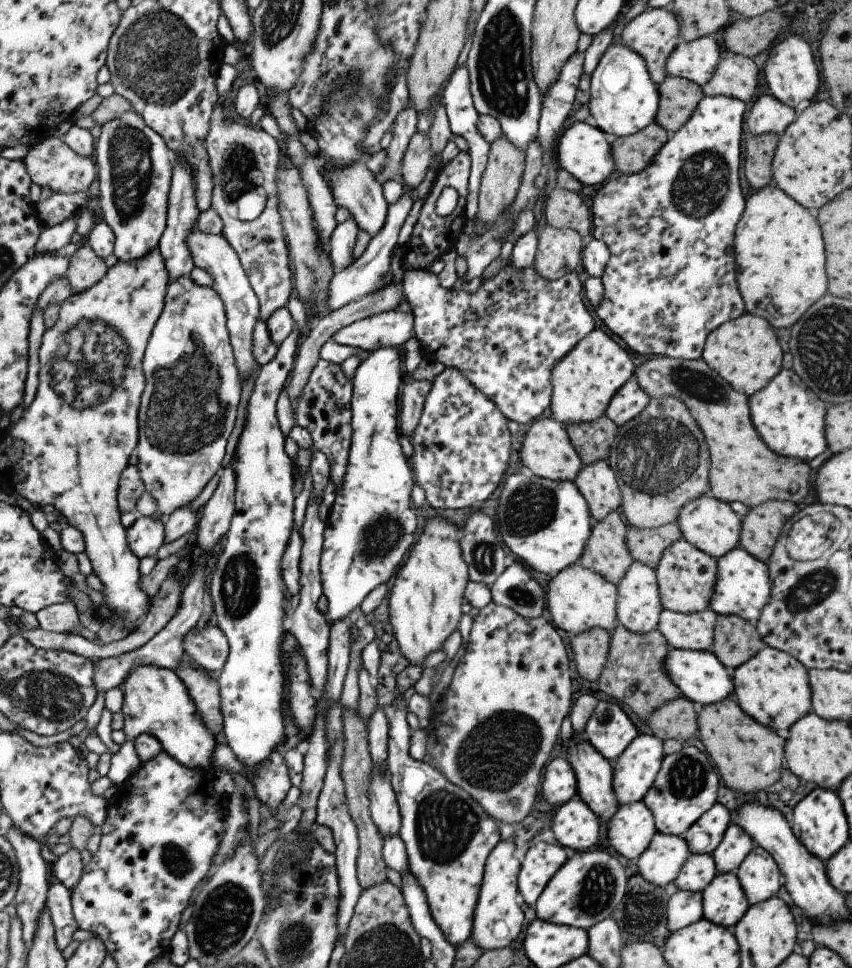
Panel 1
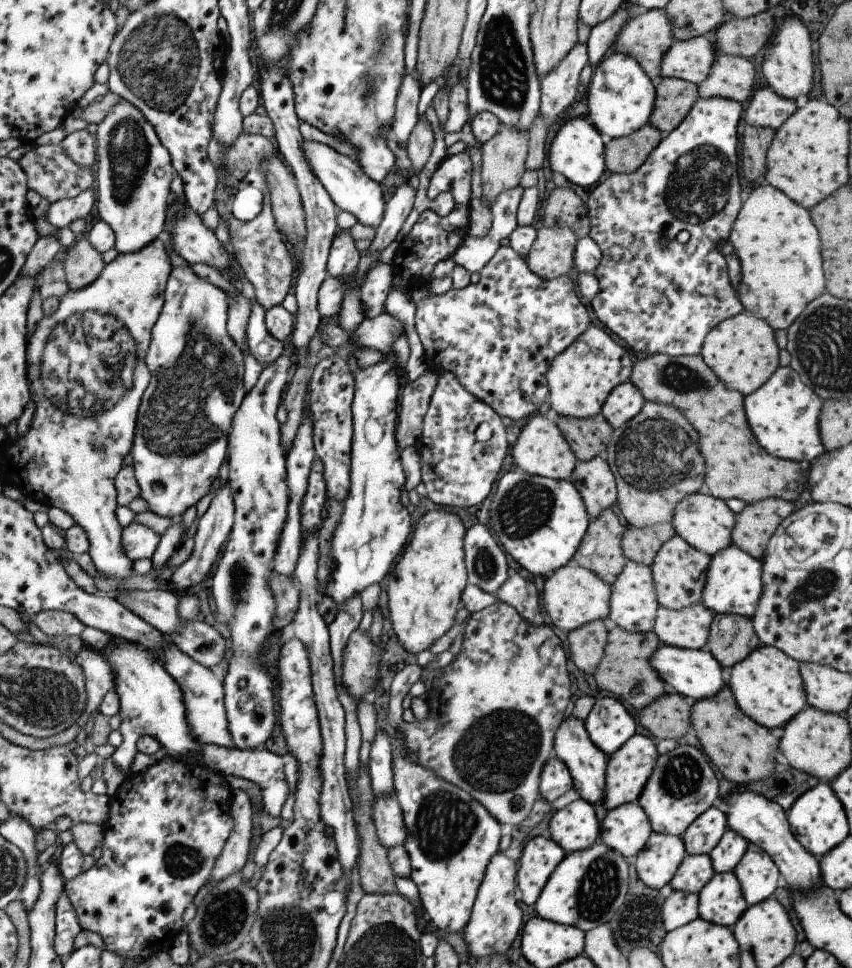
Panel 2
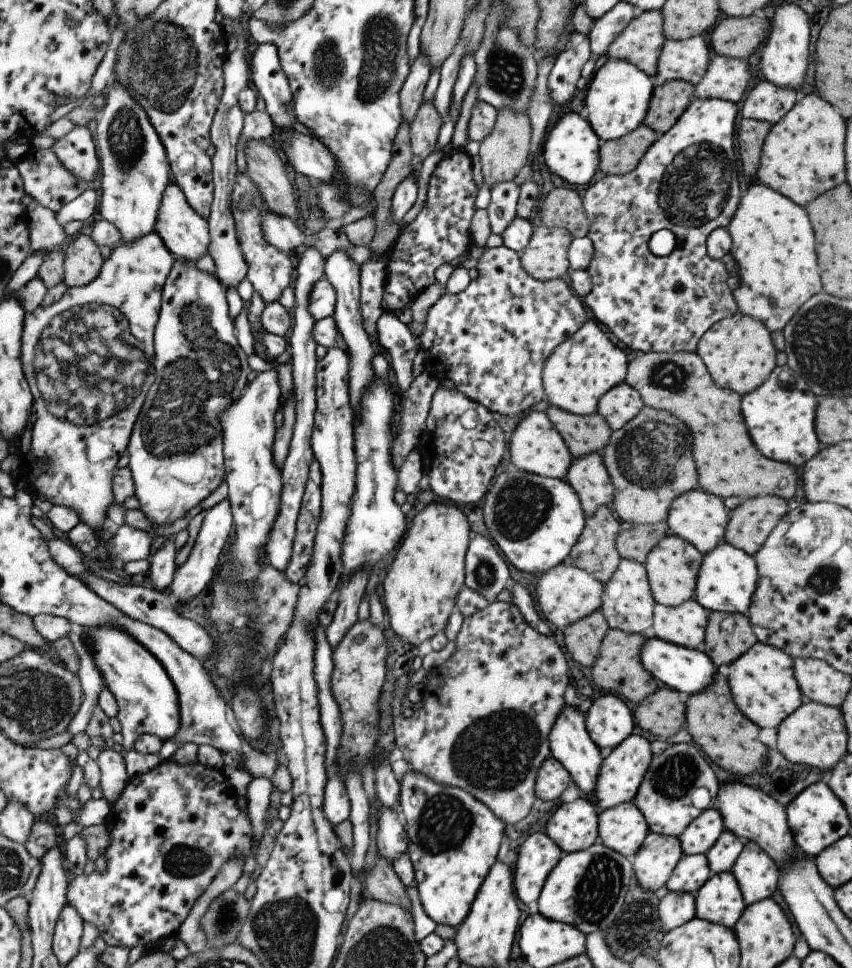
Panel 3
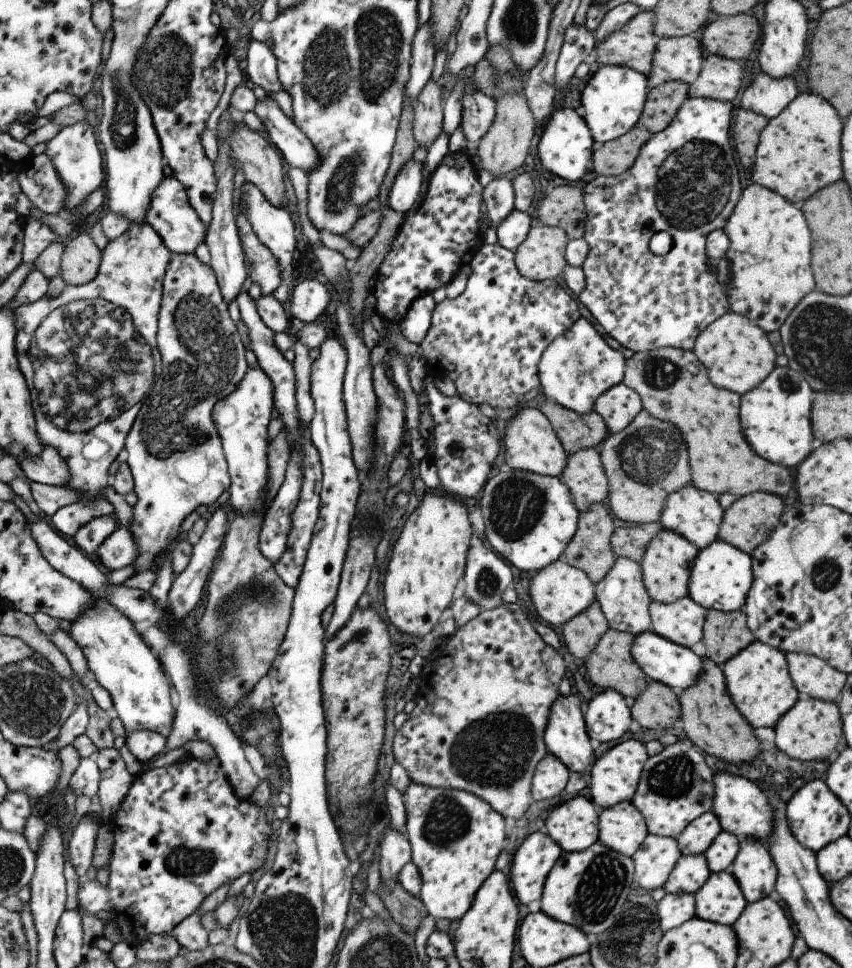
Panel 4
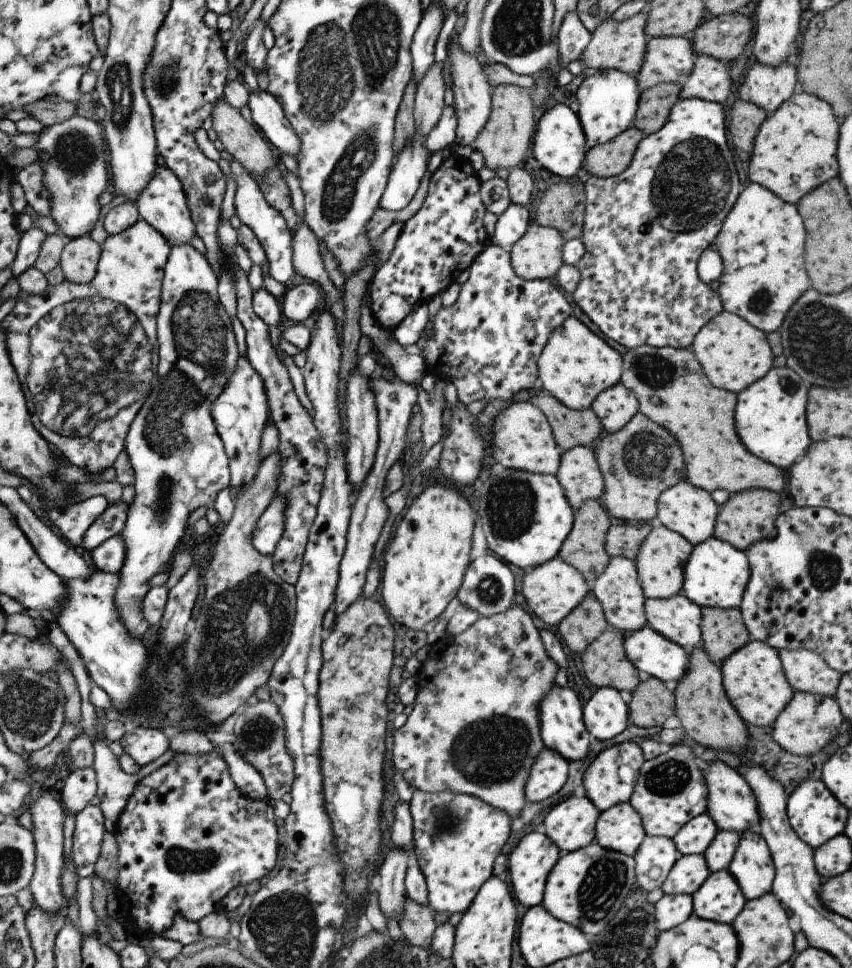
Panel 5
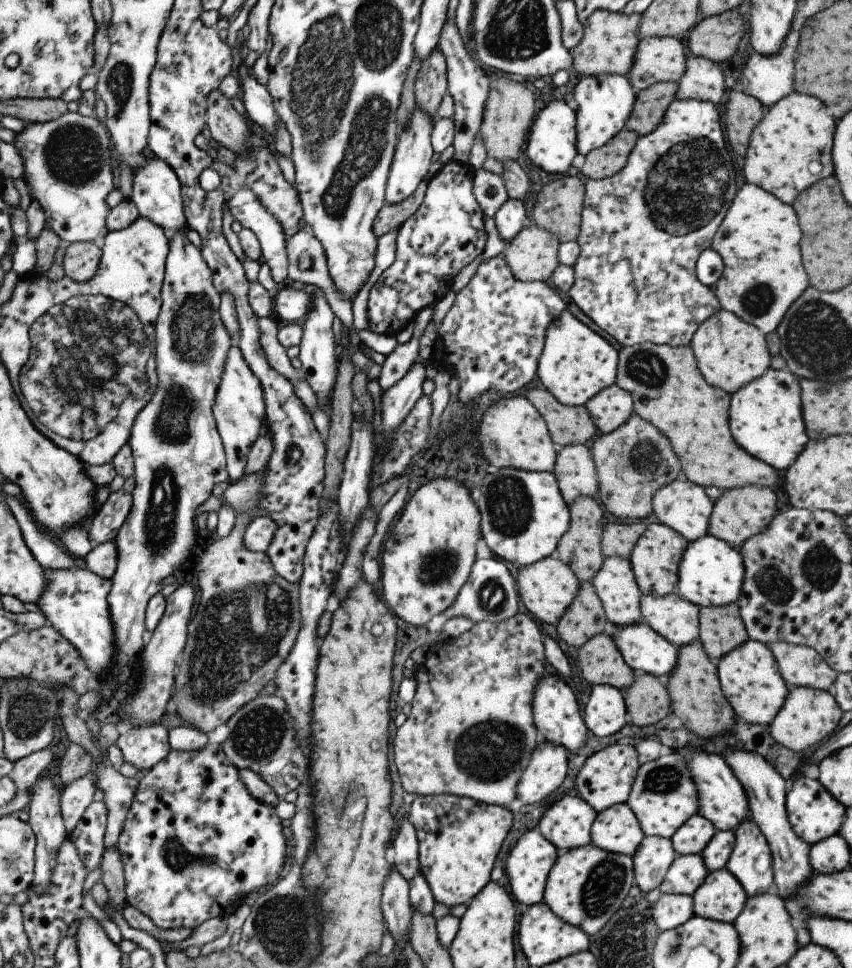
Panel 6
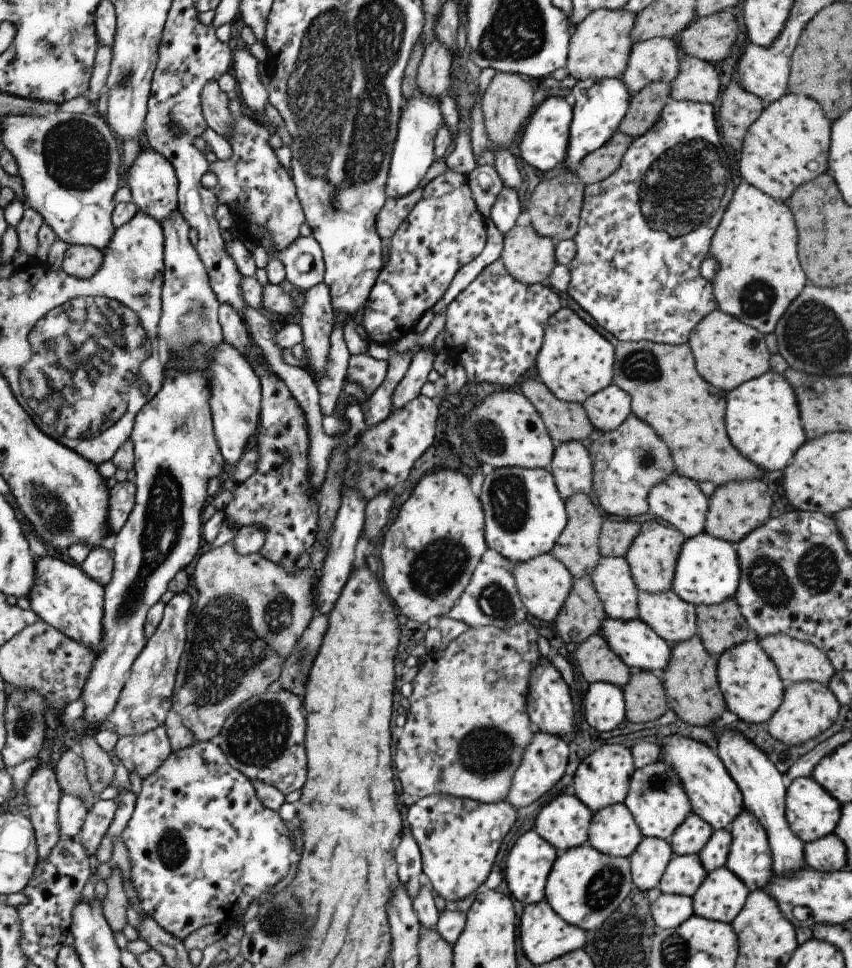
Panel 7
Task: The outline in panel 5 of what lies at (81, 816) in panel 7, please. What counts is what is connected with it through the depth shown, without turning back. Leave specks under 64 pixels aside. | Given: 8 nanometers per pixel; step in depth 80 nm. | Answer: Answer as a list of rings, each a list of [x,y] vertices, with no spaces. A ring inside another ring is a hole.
[[[93,767],[69,774],[61,786],[61,801],[65,812],[75,818],[95,796],[98,796],[98,776]]]

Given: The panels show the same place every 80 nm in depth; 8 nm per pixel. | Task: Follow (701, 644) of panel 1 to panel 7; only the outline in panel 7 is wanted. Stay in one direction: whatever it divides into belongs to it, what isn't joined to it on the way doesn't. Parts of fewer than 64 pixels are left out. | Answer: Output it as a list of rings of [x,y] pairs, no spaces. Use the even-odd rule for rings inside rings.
[[[670,588],[660,593],[637,593],[637,619],[643,621],[666,643],[672,644],[698,635],[694,605],[681,600]]]

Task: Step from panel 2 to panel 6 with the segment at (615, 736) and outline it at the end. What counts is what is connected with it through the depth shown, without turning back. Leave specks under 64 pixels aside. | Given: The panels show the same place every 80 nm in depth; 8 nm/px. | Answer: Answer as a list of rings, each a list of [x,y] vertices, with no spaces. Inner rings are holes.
[[[592,685],[583,708],[583,724],[595,736],[609,736],[627,722],[624,698],[611,685]]]

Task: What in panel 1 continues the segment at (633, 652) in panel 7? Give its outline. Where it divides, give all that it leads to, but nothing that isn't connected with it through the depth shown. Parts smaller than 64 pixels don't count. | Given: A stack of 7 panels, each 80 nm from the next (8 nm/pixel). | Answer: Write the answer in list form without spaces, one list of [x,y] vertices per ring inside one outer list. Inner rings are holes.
[[[669,647],[667,656],[663,658],[663,670],[667,672],[669,680],[679,688],[682,697],[691,703],[697,702],[701,706],[717,704],[734,694],[731,674],[710,651],[689,651]]]

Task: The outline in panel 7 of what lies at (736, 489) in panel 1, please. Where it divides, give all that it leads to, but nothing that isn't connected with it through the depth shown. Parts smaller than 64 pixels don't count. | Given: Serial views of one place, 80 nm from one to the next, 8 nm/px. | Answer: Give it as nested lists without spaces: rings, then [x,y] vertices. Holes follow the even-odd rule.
[[[619,341],[614,347],[612,383],[630,398],[630,412],[643,421],[669,449],[674,472],[692,481],[709,480],[720,485],[729,481],[762,478],[765,472],[753,466],[731,443],[724,427],[725,393],[707,384],[694,367],[694,358],[687,343],[668,345],[651,341]]]

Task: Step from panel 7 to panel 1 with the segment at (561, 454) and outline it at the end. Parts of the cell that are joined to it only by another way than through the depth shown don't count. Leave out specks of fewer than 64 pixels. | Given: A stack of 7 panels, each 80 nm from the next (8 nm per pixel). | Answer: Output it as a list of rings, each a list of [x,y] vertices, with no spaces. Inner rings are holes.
[[[603,459],[583,465],[572,484],[585,500],[594,522],[603,520],[607,514],[620,507],[618,484],[614,473]]]

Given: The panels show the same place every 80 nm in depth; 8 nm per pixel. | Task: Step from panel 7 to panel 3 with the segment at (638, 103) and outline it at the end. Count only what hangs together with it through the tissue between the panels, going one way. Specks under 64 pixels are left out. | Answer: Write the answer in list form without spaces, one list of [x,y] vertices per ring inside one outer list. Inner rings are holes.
[[[667,81],[653,87],[642,123],[656,134],[669,130],[691,102],[693,87],[683,81]]]

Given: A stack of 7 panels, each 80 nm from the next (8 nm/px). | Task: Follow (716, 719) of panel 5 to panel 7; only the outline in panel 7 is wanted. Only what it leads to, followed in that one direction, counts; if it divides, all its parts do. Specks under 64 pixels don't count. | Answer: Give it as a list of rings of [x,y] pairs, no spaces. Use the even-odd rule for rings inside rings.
[[[691,635],[691,638],[669,646],[670,655],[661,679],[668,708],[686,723],[711,726],[726,710],[716,679],[716,658],[703,648],[699,635]]]

